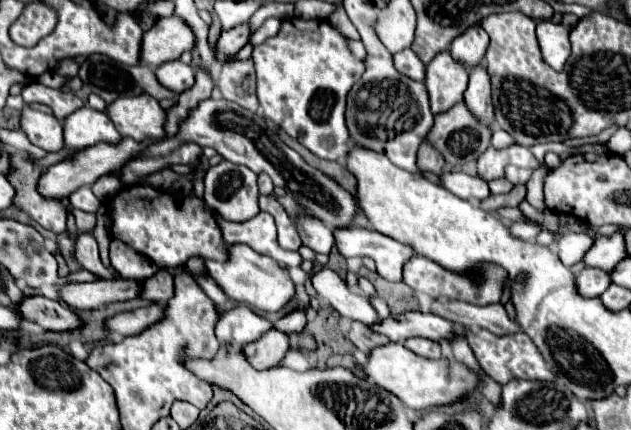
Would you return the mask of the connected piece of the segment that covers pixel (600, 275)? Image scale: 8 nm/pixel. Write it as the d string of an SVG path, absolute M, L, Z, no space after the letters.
M586 267L578 277L576 277L576 291L582 297L598 297L602 295L610 285L610 277L606 271L600 269L590 269Z

